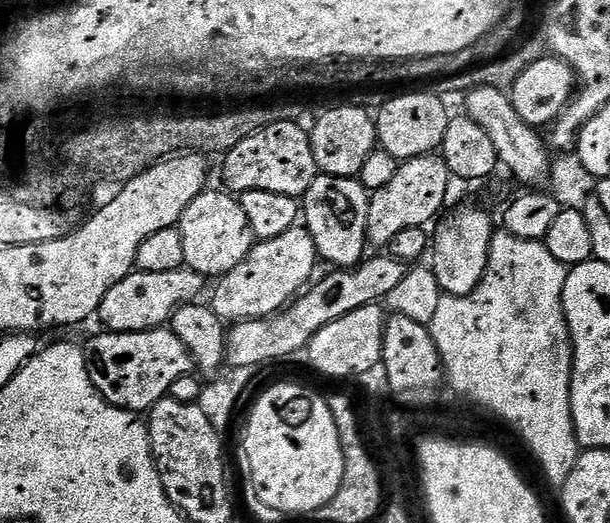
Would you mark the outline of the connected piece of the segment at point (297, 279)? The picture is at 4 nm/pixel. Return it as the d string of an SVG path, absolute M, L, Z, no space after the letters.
M306 227L285 231L285 235L277 235L277 239L259 241L252 244L249 255L245 255L233 271L214 282L215 290L211 293L209 306L224 323L274 317L308 288L309 282L316 276L315 261L315 244Z

